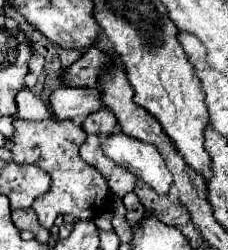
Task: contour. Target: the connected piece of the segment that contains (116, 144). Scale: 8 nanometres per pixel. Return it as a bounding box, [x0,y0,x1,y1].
[102,130,172,194]

